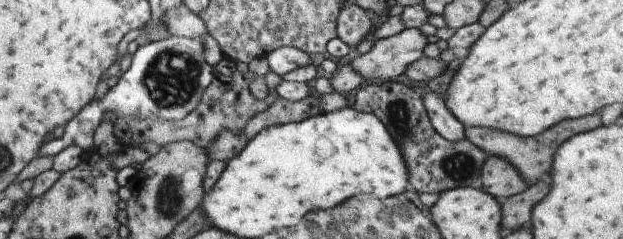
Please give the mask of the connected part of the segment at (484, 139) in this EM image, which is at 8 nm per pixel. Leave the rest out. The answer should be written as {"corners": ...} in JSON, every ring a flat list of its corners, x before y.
{"corners":[[590,114,590,116,582,116,582,118,576,118,576,120,562,120,558,122,556,126,539,132,534,136,519,137,512,133,499,131,498,129,491,129,486,127,467,127,463,126,465,137,477,147,480,147,487,155,496,155,506,159,525,180,525,183,529,187,536,181,547,177,551,171,551,161,555,150,564,142,568,140,570,136,576,136,580,132,586,132,586,130,592,130,600,126,600,118,598,114]]}

